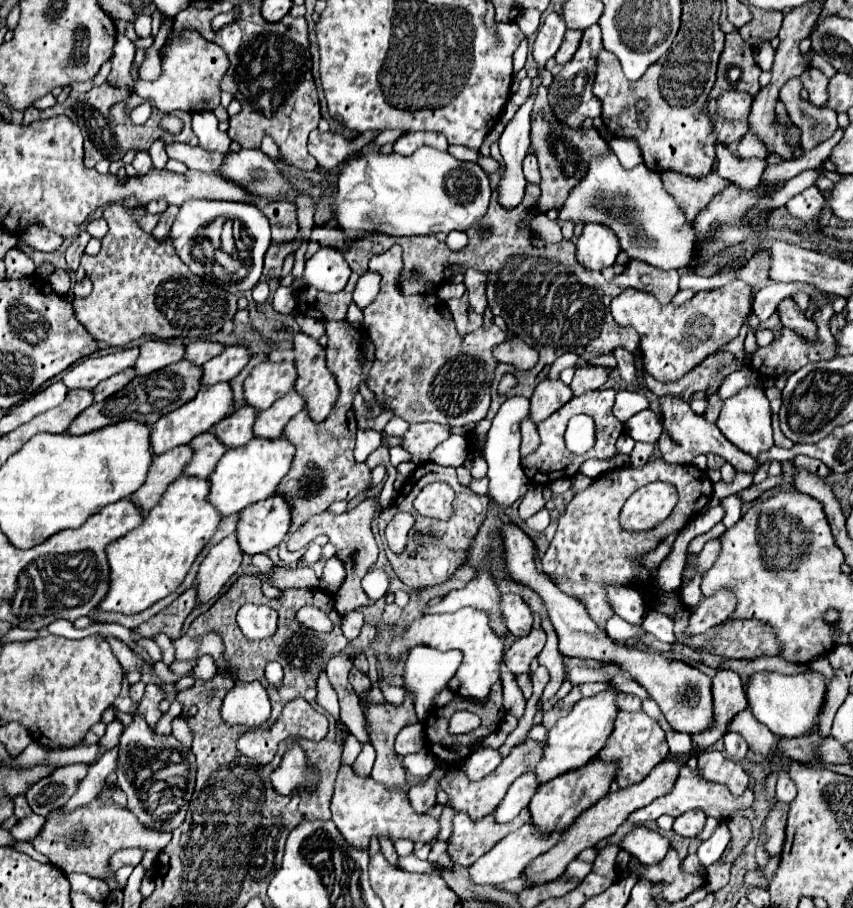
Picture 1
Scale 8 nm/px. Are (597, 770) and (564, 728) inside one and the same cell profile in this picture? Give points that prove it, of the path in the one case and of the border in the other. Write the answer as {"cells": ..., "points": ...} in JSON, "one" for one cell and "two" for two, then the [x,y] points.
{"cells":"two","points":[[539,785],[547,784],[558,776],[579,770],[588,764],[590,760],[597,757]]}

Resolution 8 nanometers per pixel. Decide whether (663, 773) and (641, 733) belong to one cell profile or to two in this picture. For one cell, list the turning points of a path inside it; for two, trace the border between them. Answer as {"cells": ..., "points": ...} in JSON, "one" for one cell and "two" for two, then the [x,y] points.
{"cells":"two","points":[[620,788],[629,788],[639,784],[648,776],[652,768],[661,764],[670,754]]}

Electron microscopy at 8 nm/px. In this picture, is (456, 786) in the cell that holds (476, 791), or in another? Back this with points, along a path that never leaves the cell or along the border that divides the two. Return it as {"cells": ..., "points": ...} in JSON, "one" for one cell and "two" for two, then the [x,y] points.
{"cells":"one","points":[[472,792],[463,786]]}

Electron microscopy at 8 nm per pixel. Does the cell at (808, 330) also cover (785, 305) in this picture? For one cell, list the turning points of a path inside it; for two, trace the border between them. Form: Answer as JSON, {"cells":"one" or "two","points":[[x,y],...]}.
{"cells":"one","points":[[796,317]]}

